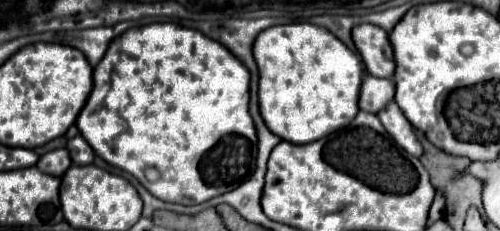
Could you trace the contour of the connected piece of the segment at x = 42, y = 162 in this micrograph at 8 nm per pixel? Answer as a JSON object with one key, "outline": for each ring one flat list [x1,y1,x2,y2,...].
{"outline":[[55,149,45,153,39,161,37,161,37,169,55,177,61,177,71,165,71,157,67,149]]}

